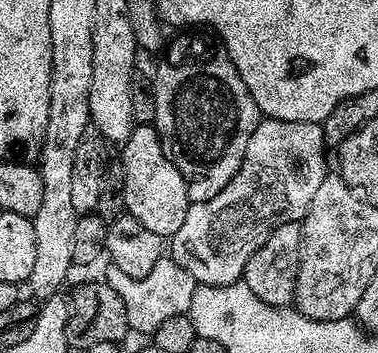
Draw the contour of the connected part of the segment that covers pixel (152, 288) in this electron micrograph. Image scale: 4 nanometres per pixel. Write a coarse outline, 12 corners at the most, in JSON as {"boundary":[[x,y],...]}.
{"boundary":[[167,254],[145,277],[109,264],[130,329],[145,336],[188,313],[199,287]]}

